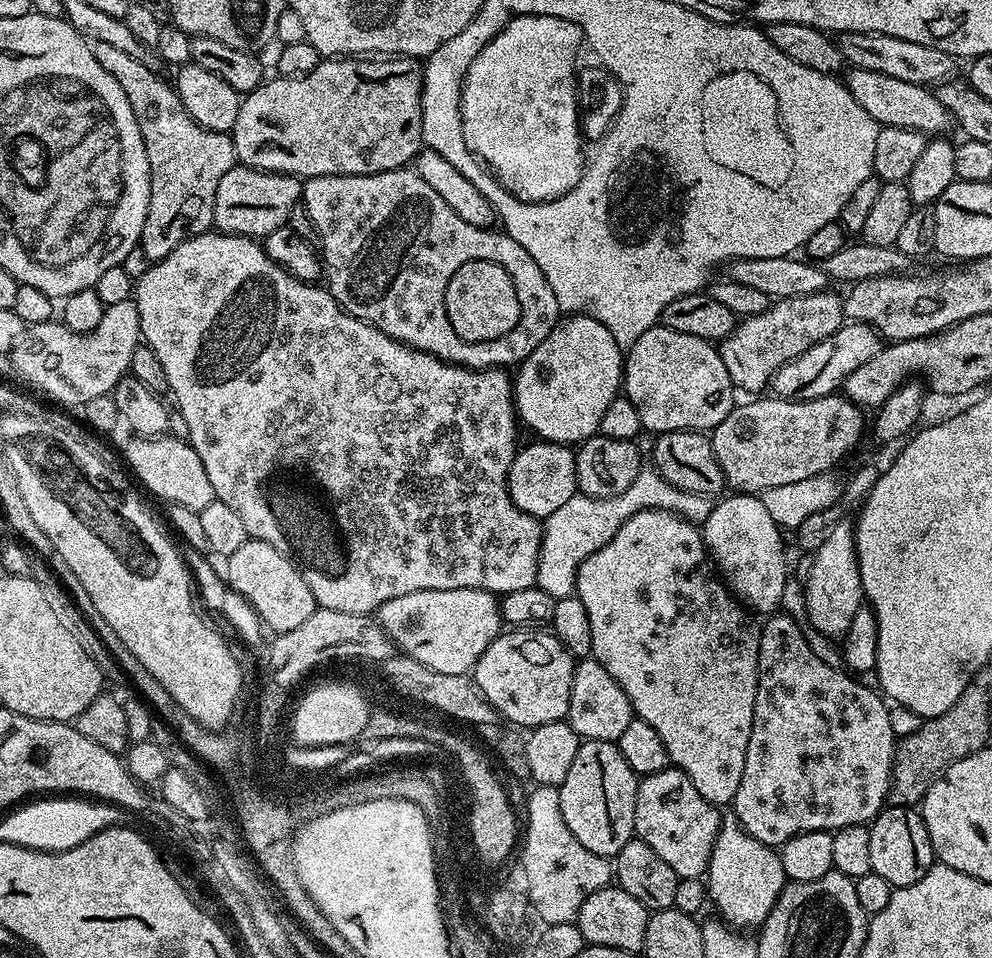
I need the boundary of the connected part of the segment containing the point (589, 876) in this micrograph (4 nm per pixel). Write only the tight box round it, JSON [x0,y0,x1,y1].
[520,784,614,925]

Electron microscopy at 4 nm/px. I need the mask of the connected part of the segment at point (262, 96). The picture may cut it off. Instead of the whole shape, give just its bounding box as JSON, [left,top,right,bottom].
[231,56,424,176]

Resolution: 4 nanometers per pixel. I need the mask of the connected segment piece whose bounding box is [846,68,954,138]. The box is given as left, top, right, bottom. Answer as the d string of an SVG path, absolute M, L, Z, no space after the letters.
M852 68L847 76L846 83L854 94L854 102L858 102L858 106L862 106L862 110L866 110L866 114L870 114L870 118L874 118L877 124L883 127L909 128L932 138L947 133L944 131L950 126L953 127L952 116L946 106L938 102L931 87L914 82L901 82L898 78L889 78L887 74L877 74L875 70L861 68Z

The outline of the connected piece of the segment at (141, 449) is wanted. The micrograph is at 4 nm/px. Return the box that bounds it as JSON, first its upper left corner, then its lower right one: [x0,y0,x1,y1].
[124,434,213,509]

